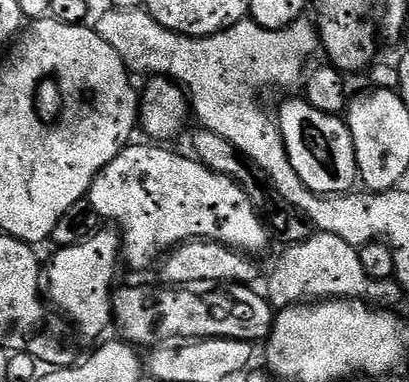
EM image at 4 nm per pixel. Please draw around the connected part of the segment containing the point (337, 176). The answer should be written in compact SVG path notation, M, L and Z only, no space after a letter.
M296 96L280 104L277 125L289 164L293 164L293 172L301 176L309 190L315 194L346 194L356 189L359 178L357 156L354 154L353 136L342 117L317 112L317 108Z

